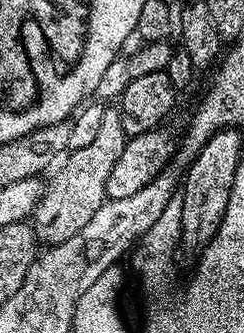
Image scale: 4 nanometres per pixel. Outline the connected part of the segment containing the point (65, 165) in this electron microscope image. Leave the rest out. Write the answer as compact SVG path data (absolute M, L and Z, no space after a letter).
M106 107L103 111L103 123L100 123L95 139L87 147L70 152L56 166L57 174L47 181L31 218L33 234L42 246L63 243L63 239L71 239L71 235L87 227L91 215L95 215L95 211L99 211L99 207L107 200L107 175L111 175L111 167L115 167L119 155L123 155L126 140L127 134L123 127L120 108Z

